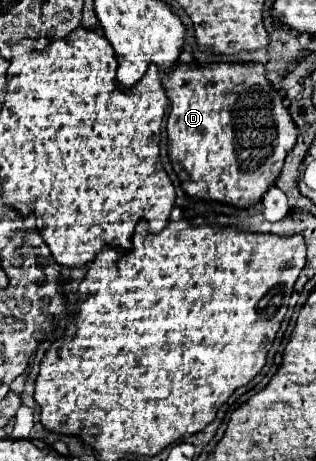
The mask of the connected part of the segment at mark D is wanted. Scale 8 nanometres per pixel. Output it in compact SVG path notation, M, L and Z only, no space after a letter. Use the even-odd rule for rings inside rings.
M179 62L165 74L165 78L165 92L171 100L171 112L167 118L169 158L185 194L235 208L257 204L269 186L275 184L285 156L293 150L297 140L297 128L277 90L265 78L265 68L261 64L209 64L191 68Z

